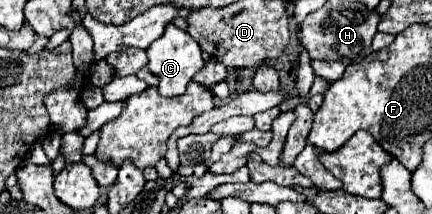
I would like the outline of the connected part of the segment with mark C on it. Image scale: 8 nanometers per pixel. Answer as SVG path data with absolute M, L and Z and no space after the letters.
M174 24L166 26L166 32L154 44L150 44L146 54L148 54L148 64L140 68L136 76L144 80L148 86L156 86L162 96L180 96L182 92L186 92L188 82L204 64L198 42L192 40L188 32L176 28Z

